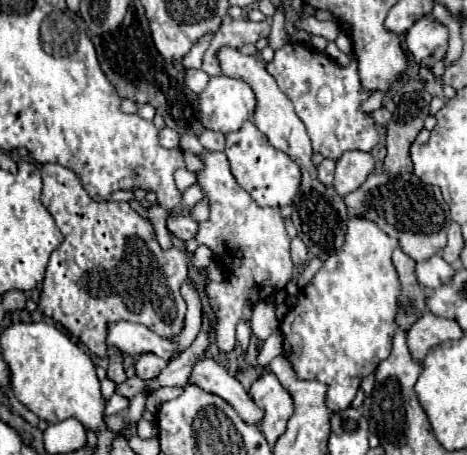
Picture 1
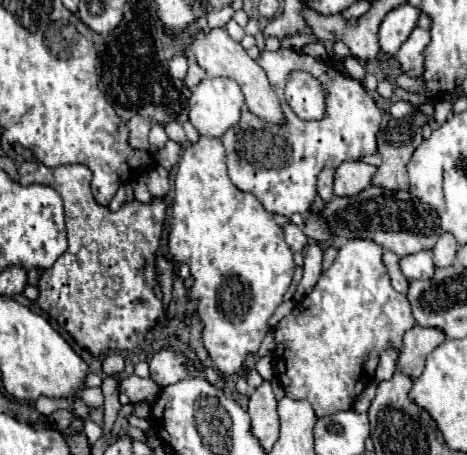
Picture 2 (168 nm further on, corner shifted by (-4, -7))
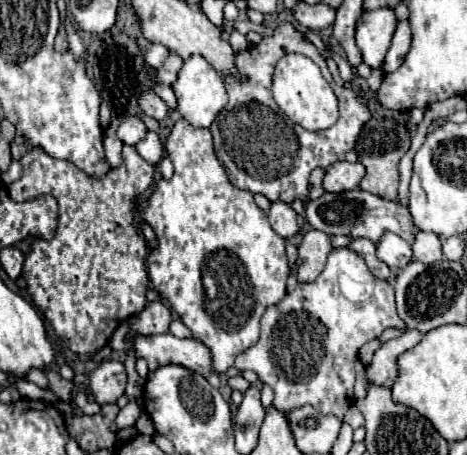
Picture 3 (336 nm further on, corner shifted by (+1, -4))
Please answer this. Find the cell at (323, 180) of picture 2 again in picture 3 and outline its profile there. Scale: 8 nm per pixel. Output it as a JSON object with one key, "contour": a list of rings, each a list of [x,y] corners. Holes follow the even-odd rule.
{"contour":[[[315,168],[311,172],[311,178],[309,178],[309,198],[311,200],[315,200],[315,198],[325,194],[325,190],[323,190],[323,174],[325,174],[323,168]]]}

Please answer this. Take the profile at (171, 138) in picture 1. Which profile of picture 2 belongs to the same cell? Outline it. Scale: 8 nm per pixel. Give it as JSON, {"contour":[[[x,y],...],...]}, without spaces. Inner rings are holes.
{"contour":[[[152,123],[150,131],[148,131],[148,141],[150,141],[150,147],[154,147],[154,149],[162,149],[166,145],[168,135],[160,123]]]}

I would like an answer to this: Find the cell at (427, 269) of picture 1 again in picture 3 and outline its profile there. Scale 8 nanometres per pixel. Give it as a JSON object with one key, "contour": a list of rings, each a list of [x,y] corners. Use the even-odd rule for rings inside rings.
{"contour":[[[391,232],[383,236],[383,240],[377,244],[377,256],[383,260],[391,270],[401,270],[409,262],[413,262],[411,256],[411,244]]]}

